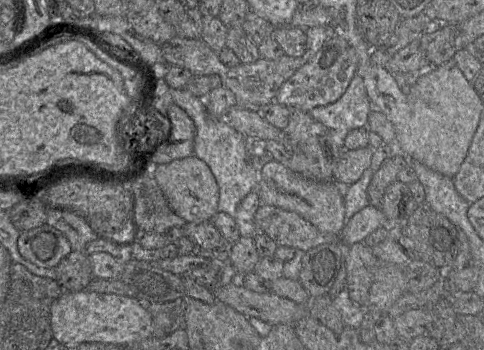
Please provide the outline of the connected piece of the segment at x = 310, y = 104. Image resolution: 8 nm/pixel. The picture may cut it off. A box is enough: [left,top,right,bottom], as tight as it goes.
[274,35,358,112]

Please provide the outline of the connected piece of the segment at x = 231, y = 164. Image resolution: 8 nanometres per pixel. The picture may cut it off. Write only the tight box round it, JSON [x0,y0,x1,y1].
[171,89,259,219]

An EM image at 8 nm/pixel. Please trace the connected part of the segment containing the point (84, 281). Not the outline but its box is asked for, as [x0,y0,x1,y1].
[55,251,94,291]

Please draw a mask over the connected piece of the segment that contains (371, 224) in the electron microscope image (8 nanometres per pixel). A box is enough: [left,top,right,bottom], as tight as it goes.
[339,205,389,245]

